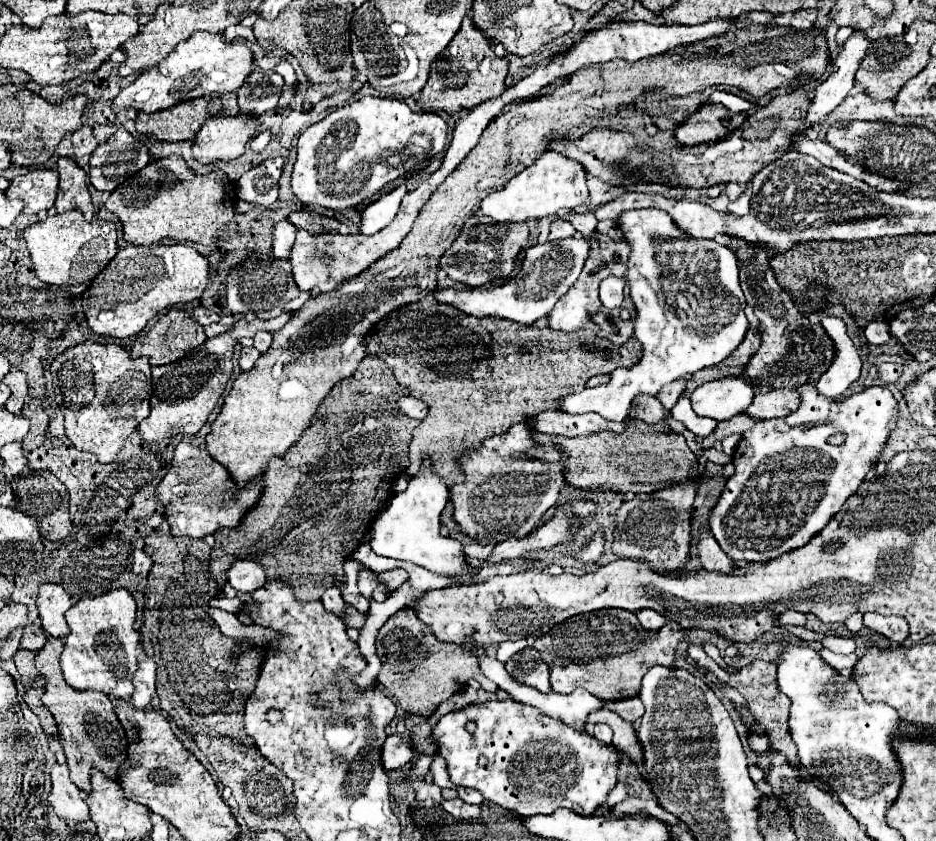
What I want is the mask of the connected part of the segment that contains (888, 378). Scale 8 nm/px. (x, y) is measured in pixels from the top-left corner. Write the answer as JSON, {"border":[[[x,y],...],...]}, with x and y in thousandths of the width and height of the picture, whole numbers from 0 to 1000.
{"border":[[[947,430],[939,436],[939,449],[948,458],[958,455],[963,444],[964,434],[960,432]]]}

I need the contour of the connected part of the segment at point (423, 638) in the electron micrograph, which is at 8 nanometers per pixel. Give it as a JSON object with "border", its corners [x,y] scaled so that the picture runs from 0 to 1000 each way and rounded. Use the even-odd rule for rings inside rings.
{"border":[[[441,722],[424,727],[409,748],[405,748],[403,781],[409,793],[405,800],[405,812],[411,817],[413,826],[435,848],[448,853],[460,853],[469,836],[478,834],[482,826],[493,822],[501,807],[512,810],[512,815],[531,824],[533,819],[520,805],[514,803],[510,784],[495,776],[490,767],[469,762],[463,750],[443,731]]]}

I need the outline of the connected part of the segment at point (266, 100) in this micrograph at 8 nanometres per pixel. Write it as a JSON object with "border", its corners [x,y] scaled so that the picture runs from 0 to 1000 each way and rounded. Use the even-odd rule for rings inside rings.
{"border":[[[272,82],[264,99],[253,108],[255,127],[264,137],[279,137],[298,125],[298,115],[302,111],[302,92],[292,84]]]}

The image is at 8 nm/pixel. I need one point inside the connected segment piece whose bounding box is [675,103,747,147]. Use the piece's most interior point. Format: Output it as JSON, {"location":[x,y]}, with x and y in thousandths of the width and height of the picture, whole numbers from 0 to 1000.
{"location":[760,145]}

